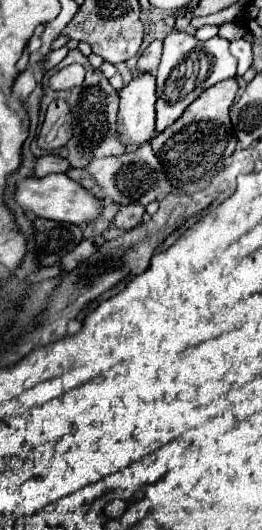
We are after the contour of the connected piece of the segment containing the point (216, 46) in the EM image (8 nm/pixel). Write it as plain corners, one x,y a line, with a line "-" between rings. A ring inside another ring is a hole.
172,31
164,39
162,61
156,71
156,133
172,125
184,113
184,109
208,87
236,75
236,59
228,45
228,39
222,37
198,41
194,35
184,31

